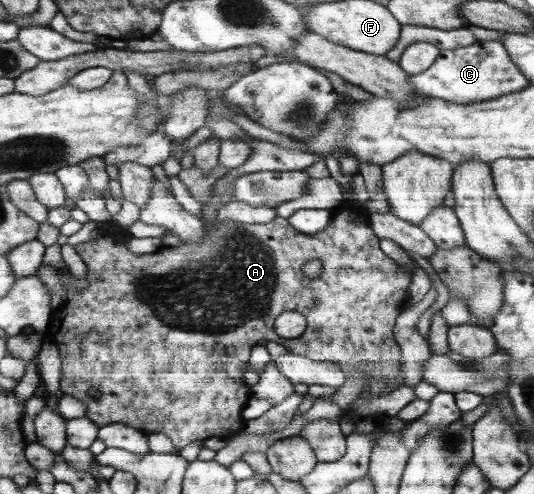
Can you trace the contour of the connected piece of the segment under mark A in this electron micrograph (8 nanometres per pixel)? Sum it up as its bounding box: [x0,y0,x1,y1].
[48,210,413,449]

